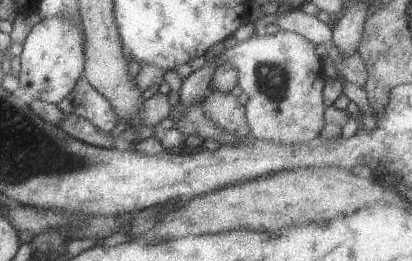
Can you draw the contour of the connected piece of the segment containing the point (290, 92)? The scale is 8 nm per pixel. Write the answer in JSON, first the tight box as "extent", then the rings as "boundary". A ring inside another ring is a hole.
{"extent":[178,31,325,145],"boundary":[[[277,31],[275,34],[267,35],[259,32],[247,40],[239,41],[237,46],[227,48],[215,57],[212,62],[205,64],[197,71],[191,72],[187,78],[182,80],[178,90],[178,102],[188,107],[201,103],[209,92],[209,82],[212,81],[214,68],[221,63],[228,62],[235,68],[238,74],[237,85],[247,95],[244,104],[244,114],[250,128],[250,134],[262,141],[279,143],[284,145],[304,145],[319,136],[319,131],[325,125],[323,121],[324,104],[322,99],[322,88],[325,77],[322,74],[321,51],[316,44],[310,43],[289,31]]]}

